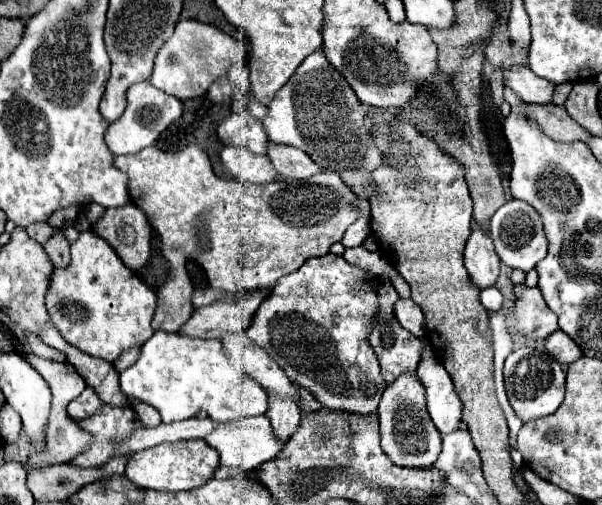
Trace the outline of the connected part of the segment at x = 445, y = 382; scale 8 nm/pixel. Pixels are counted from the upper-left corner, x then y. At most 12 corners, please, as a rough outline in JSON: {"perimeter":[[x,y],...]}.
{"perimeter":[[436,359],[417,369],[428,413],[446,435],[462,423],[462,401]]}

